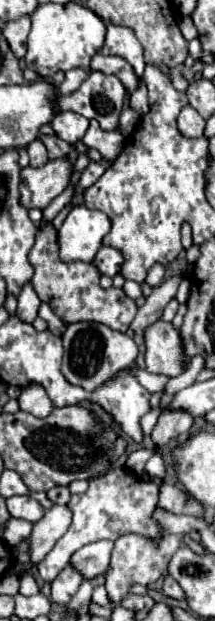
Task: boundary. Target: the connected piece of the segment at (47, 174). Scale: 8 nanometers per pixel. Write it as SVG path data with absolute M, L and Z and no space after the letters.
M68 157L52 159L44 167L26 167L20 173L22 205L26 209L44 209L70 185L74 163Z

